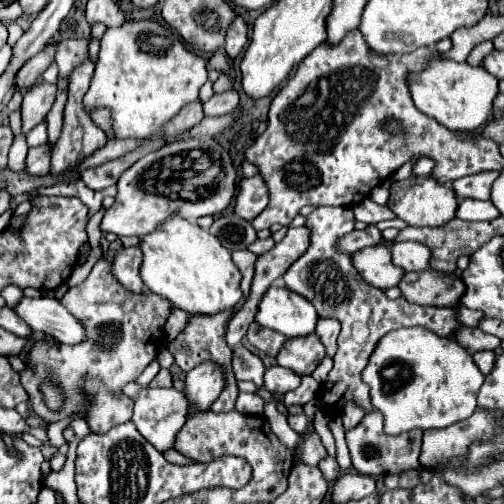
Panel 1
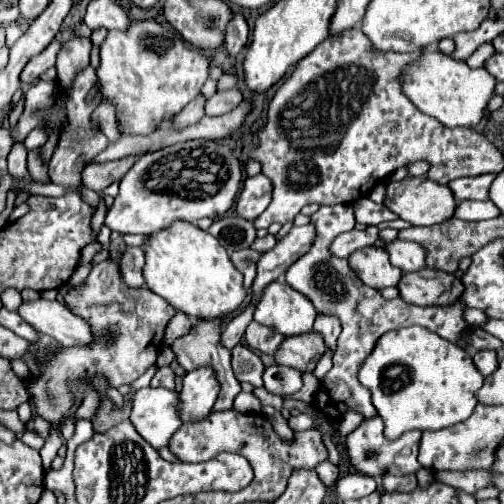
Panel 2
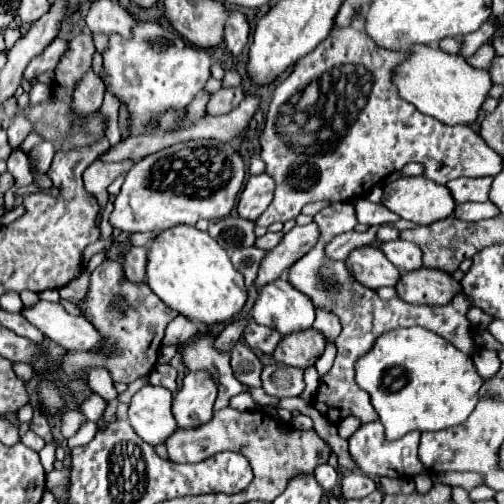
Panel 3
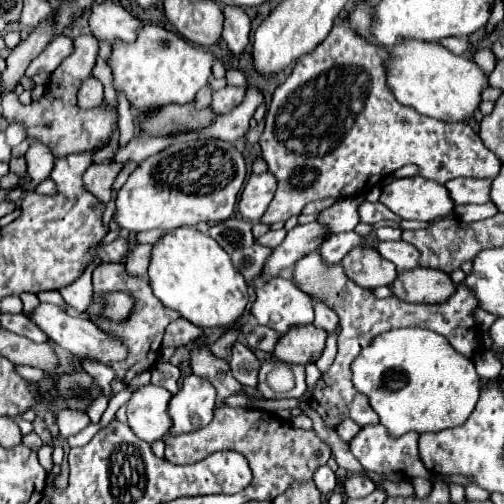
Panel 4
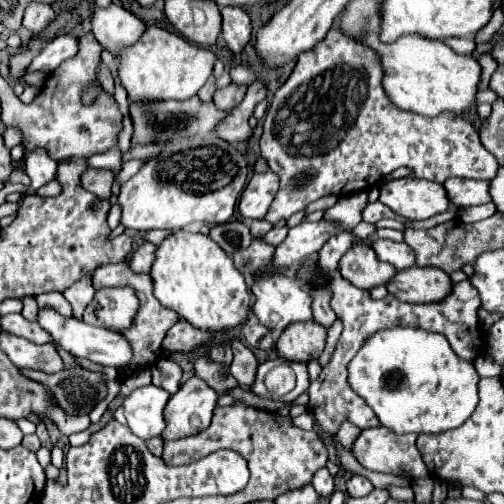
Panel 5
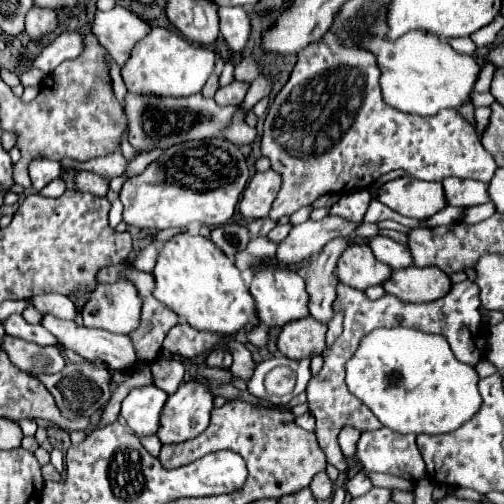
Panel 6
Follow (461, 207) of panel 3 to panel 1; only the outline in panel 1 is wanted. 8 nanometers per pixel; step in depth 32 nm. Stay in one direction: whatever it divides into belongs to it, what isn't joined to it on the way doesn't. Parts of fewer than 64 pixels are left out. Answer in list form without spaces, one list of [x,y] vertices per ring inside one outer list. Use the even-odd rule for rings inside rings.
[[[460,200],[456,216],[460,220],[492,220],[498,218],[500,212],[490,200]]]

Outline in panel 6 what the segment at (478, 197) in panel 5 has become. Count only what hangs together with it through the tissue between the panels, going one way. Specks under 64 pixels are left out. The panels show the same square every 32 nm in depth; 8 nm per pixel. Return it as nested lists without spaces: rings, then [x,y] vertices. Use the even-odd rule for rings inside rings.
[[[448,178],[448,180],[444,180],[442,184],[444,184],[446,200],[448,200],[448,204],[452,204],[452,206],[468,208],[468,206],[476,206],[476,204],[490,202],[488,184],[484,184],[484,182],[480,182],[480,180]]]

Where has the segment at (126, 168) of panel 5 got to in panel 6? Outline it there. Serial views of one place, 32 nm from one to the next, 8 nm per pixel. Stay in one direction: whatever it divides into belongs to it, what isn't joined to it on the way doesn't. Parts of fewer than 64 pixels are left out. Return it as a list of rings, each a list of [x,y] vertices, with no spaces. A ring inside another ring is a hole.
[[[158,148],[149,153],[140,154],[137,158],[128,162],[126,171],[123,175],[128,178],[132,178],[133,176],[140,174],[140,172],[145,170],[146,166],[148,166],[150,162],[153,162],[156,158],[159,158],[162,152],[163,151]]]

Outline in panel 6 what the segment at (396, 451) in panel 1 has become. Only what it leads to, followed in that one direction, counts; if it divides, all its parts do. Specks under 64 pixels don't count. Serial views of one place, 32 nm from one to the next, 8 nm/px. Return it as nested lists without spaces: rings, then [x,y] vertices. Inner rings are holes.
[[[380,428],[376,432],[364,432],[356,444],[356,458],[368,472],[396,474],[414,482],[420,478],[426,478],[426,466],[416,448],[416,436],[412,434],[398,434],[388,428]]]

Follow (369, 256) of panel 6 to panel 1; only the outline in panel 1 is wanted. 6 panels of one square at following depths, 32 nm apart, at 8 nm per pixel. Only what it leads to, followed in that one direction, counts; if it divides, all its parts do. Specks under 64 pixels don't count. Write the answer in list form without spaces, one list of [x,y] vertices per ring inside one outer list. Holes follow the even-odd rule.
[[[378,244],[372,248],[362,248],[352,256],[352,264],[360,272],[368,284],[388,290],[392,286],[398,286],[402,276],[406,274],[400,266],[392,264],[392,252],[386,244]]]

